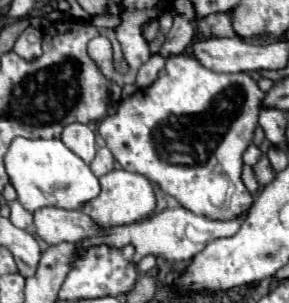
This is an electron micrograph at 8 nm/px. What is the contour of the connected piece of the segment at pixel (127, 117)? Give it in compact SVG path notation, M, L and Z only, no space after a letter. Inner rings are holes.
M178 54L166 60L166 66L158 72L158 80L150 88L138 90L136 94L124 98L120 102L120 110L100 122L98 132L124 170L146 176L150 182L158 184L164 194L176 198L182 208L210 220L236 220L242 212L250 210L254 202L242 182L242 152L246 142L252 142L262 98L264 92L250 74L218 74L204 68L198 60ZM198 142L234 142L232 158L226 158L224 152L218 152L216 156L200 154Z

